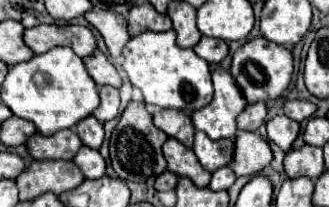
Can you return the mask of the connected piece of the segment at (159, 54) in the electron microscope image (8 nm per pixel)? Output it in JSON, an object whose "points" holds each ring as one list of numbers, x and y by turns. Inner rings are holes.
{"points":[[144,31,132,37,122,49,122,67,134,87,144,95,146,103,158,107,170,107,180,111,196,111,212,101,212,79,208,63,194,53,194,49,182,49,176,45,176,31]]}

